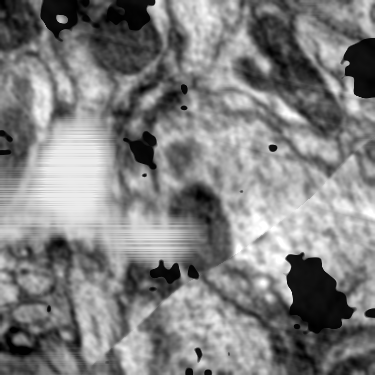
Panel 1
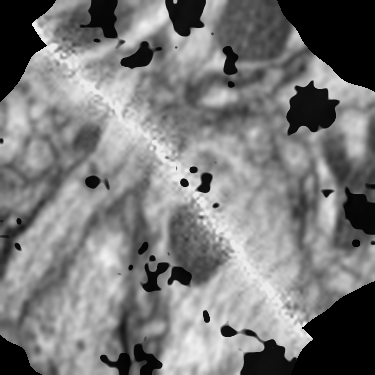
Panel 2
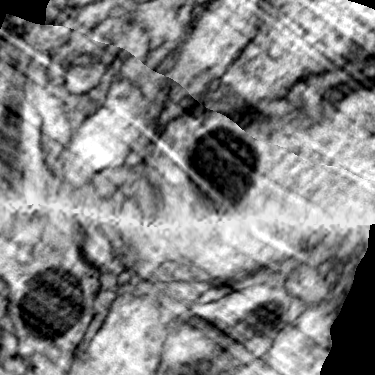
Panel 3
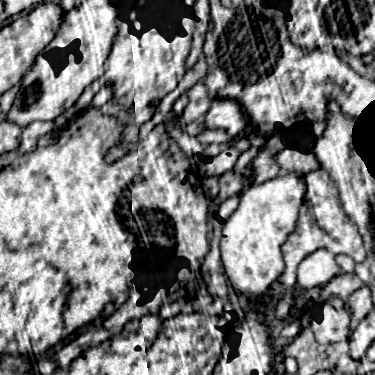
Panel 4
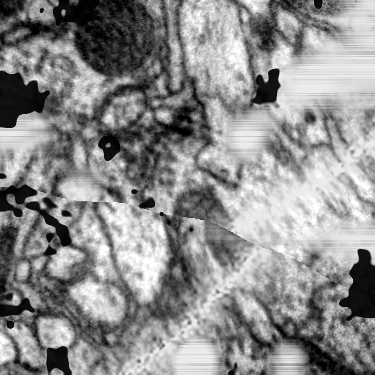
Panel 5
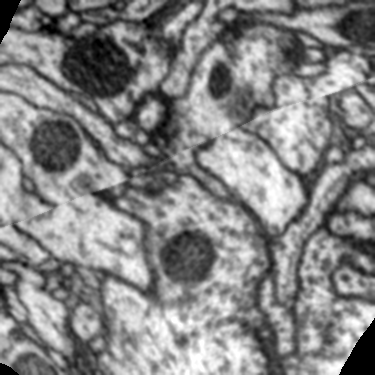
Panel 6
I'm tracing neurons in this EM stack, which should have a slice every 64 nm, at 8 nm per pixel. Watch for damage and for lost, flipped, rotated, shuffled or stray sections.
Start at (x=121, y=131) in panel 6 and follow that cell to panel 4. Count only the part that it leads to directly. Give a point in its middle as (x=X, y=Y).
(x=198, y=102)

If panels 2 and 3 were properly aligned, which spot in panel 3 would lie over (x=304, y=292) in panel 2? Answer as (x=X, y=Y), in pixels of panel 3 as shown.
(x=310, y=251)

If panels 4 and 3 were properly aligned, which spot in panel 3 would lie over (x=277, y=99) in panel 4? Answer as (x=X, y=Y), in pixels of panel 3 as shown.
(x=47, y=242)

